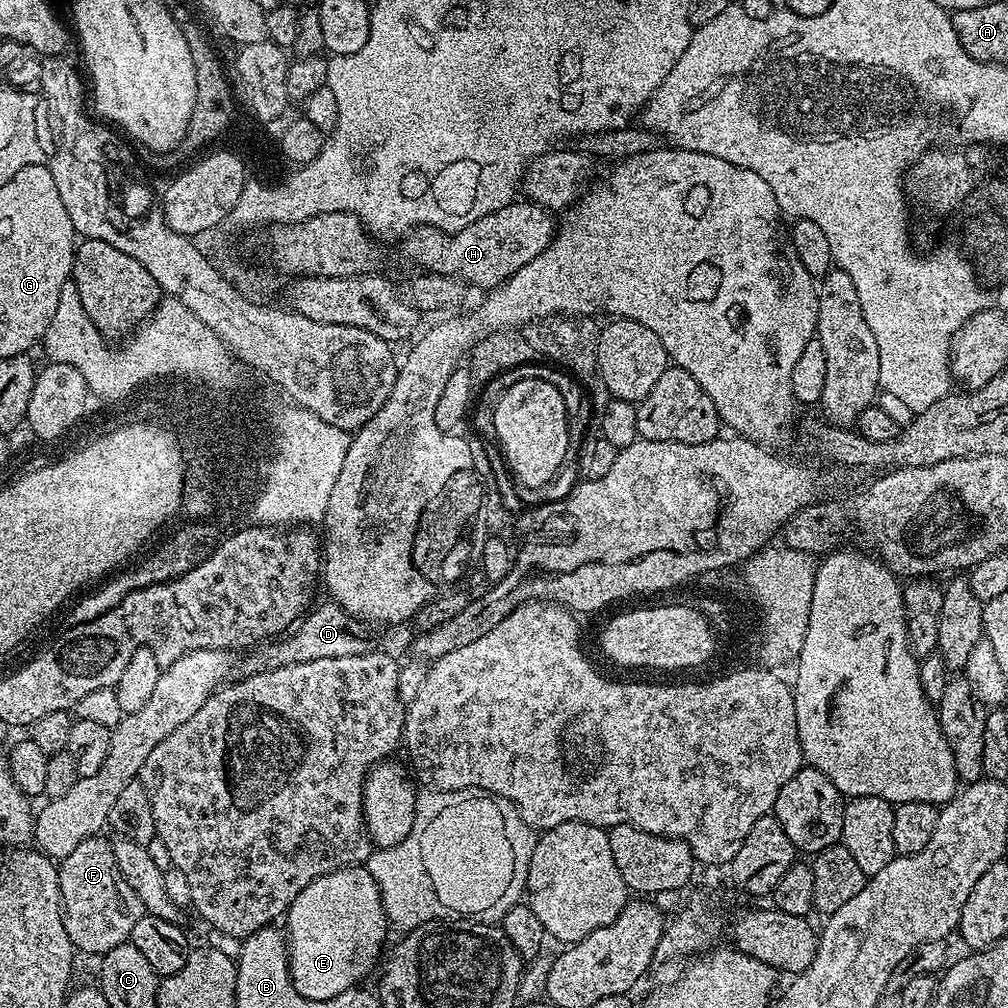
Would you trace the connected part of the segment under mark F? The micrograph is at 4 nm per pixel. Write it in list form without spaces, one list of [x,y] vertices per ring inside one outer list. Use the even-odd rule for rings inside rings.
[[[94,835],[78,842],[78,847],[58,864],[66,934],[77,953],[89,952],[93,958],[114,950],[114,946],[129,943],[134,922],[146,915],[142,902],[138,902],[138,894],[126,886],[126,878],[122,878],[122,870],[114,862],[111,843],[100,839],[104,838]]]

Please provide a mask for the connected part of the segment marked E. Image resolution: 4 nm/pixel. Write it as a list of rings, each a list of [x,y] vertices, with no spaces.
[[[364,866],[340,868],[310,882],[310,886],[306,886],[306,890],[302,890],[298,898],[294,898],[286,913],[287,920],[288,969],[298,994],[311,1000],[329,1000],[364,982],[360,980],[366,979],[371,974],[376,959],[378,964],[385,951],[384,939],[387,938],[388,932],[390,933],[380,891],[374,878],[368,873],[367,867]]]

